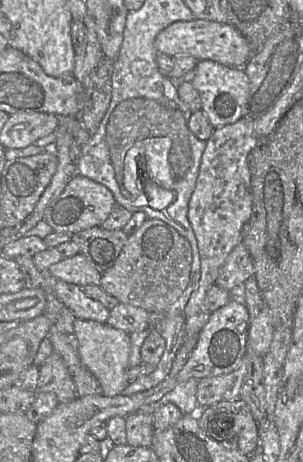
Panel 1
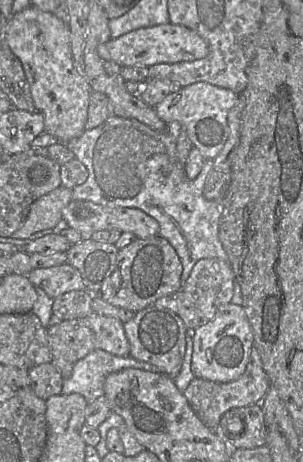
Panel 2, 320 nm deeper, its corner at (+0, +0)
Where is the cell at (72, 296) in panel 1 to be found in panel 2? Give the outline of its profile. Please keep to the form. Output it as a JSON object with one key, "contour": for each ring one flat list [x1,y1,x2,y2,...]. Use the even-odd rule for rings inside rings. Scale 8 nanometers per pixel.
{"contour":[[92,312,86,318,95,336,95,348,116,356,130,356,130,346,125,335,124,323,114,317]]}

